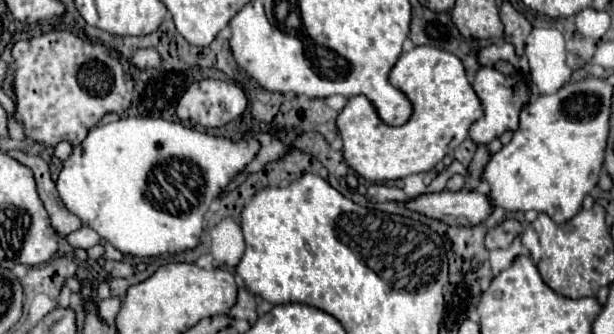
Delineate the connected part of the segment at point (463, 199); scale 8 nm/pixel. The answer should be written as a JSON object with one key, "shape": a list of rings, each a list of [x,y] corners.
{"shape":[[[467,190],[419,194],[409,202],[403,202],[403,206],[429,218],[441,220],[449,226],[475,226],[483,222],[491,212],[491,202],[485,194]]]}

